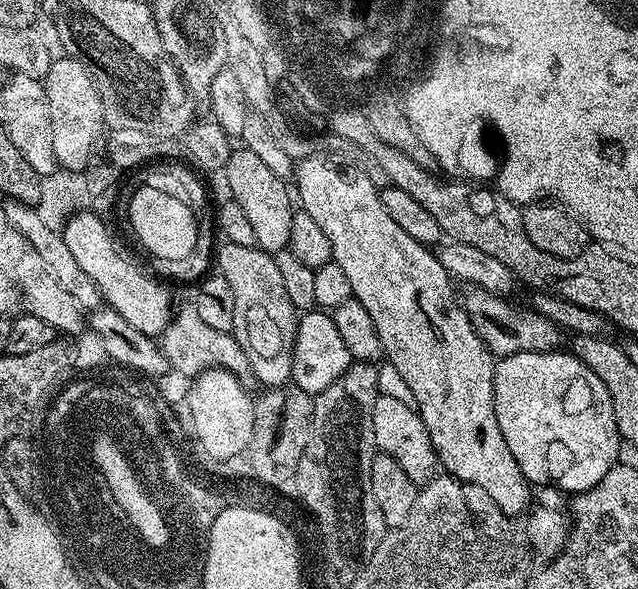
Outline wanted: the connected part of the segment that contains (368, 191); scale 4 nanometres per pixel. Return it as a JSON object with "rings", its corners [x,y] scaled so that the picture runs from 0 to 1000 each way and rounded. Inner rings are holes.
{"rings":[[[484,263],[483,268],[469,272],[462,278],[461,324],[467,333],[469,350],[480,362],[486,362],[486,368],[492,368],[492,375],[498,375],[498,382],[505,382],[505,396],[511,396],[511,402],[517,402],[520,445],[528,447],[542,462],[553,508],[561,509],[567,518],[574,518],[574,531],[580,531],[580,540],[586,545],[586,559],[592,559],[592,579],[599,579],[600,608],[614,616],[618,626],[624,626],[627,638],[636,645],[636,654],[643,654],[643,660],[649,667],[649,689],[657,698],[661,715],[674,735],[674,749],[683,764],[688,791],[710,813],[721,815],[723,820],[741,820],[749,823],[749,830],[762,830],[762,837],[768,837],[768,844],[774,844],[774,857],[781,857],[787,864],[787,871],[820,874],[823,868],[829,866],[831,856],[835,852],[835,849],[832,851],[835,829],[818,803],[818,796],[812,796],[812,783],[806,783],[806,769],[799,769],[799,762],[787,742],[787,728],[781,728],[781,708],[774,701],[774,633],[777,632],[774,604],[765,594],[763,586],[752,577],[737,538],[727,528],[726,513],[718,506],[718,494],[713,494],[716,489],[712,486],[710,474],[702,469],[699,457],[693,457],[693,450],[683,440],[682,431],[666,414],[649,409],[649,402],[643,402],[643,396],[635,396],[613,372],[611,362],[605,362],[605,355],[596,340],[596,324],[580,307],[580,301],[574,301],[569,287],[563,282],[531,284],[530,278],[519,277],[514,270],[519,268]]]}

